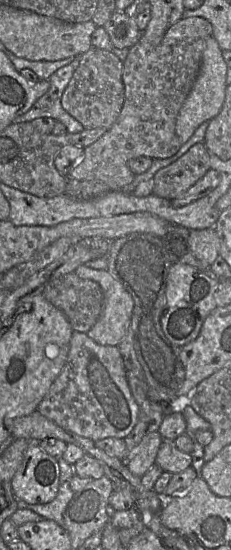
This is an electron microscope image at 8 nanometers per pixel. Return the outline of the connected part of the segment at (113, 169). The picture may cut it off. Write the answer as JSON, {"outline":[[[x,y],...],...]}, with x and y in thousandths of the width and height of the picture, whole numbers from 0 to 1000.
{"outline":[[[784,33],[727,51],[693,80],[654,82],[597,75],[558,87],[528,129],[541,162],[528,200],[459,242],[403,262],[364,269],[359,284],[286,322],[329,327],[437,327],[463,335],[476,347],[515,347],[541,344],[580,327],[584,316],[554,302],[567,289],[615,284],[658,289],[719,289],[758,282],[788,265],[758,240],[762,216],[844,151],[892,73],[918,65],[918,58],[922,49],[887,33]]]}

